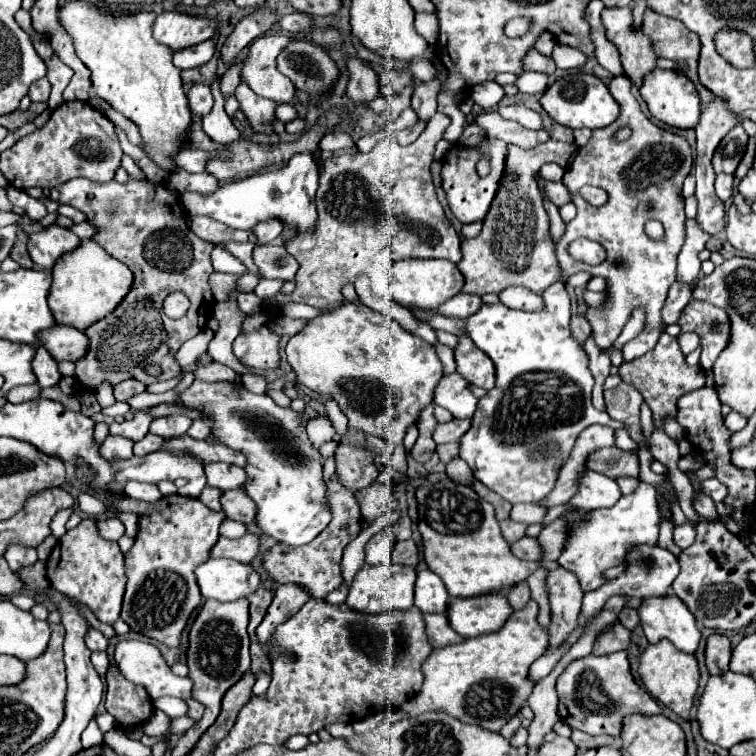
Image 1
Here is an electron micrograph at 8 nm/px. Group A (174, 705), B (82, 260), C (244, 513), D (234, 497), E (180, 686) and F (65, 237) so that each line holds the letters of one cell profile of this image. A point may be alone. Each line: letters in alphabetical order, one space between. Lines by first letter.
A
B
C D
E
F

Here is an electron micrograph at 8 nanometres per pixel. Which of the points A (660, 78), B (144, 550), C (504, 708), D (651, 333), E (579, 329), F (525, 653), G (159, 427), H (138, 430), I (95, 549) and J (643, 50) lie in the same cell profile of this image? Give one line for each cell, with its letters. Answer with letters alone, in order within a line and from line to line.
A
B
C F
D
E
G
H
I
J

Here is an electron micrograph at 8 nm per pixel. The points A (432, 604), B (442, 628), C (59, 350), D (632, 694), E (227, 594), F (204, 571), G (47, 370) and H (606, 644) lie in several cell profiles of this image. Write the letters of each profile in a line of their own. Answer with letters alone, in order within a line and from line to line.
A
B
C
D
E F
G
H

